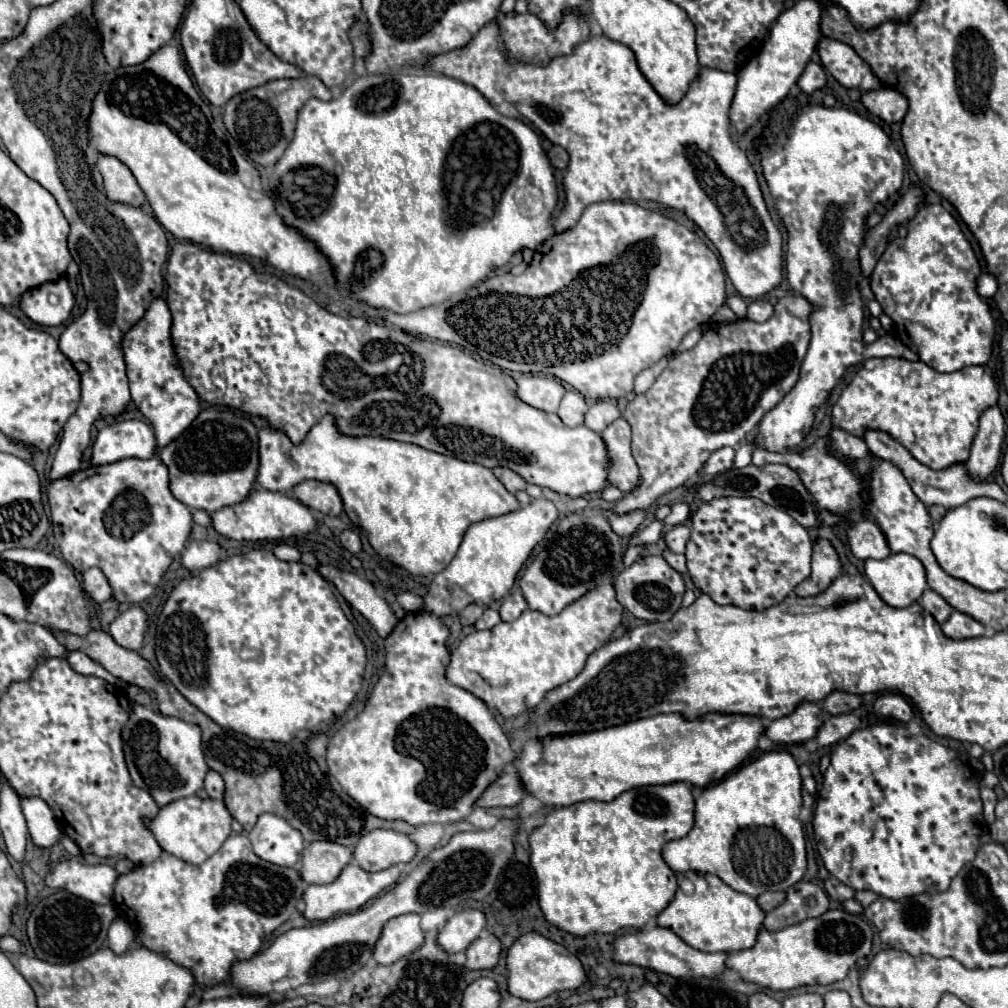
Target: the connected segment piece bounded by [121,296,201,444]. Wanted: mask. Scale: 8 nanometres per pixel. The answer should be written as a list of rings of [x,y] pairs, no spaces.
[[[159,296],[151,302],[145,316],[135,326],[131,326],[121,340],[131,398],[139,412],[153,424],[157,444],[169,444],[171,440],[175,440],[201,412],[195,390],[187,384],[187,380],[175,364],[169,328],[171,312],[167,302]]]

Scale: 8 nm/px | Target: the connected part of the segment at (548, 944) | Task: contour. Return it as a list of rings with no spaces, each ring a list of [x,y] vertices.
[[[527,932],[519,936],[507,950],[507,990],[523,1000],[541,1000],[553,992],[575,990],[585,982],[585,972],[577,956],[565,946],[537,934]]]

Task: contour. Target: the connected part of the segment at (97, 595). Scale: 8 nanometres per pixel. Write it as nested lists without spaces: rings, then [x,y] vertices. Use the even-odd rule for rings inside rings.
[[[89,568],[87,572],[83,572],[83,590],[97,604],[103,604],[111,598],[111,586],[99,568]]]

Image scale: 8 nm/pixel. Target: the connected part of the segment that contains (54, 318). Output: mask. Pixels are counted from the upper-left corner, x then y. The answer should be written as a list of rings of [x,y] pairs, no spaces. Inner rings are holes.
[[[67,278],[39,284],[27,290],[25,294],[21,294],[19,298],[21,312],[39,326],[63,324],[69,318],[73,306],[75,306],[75,298]]]

